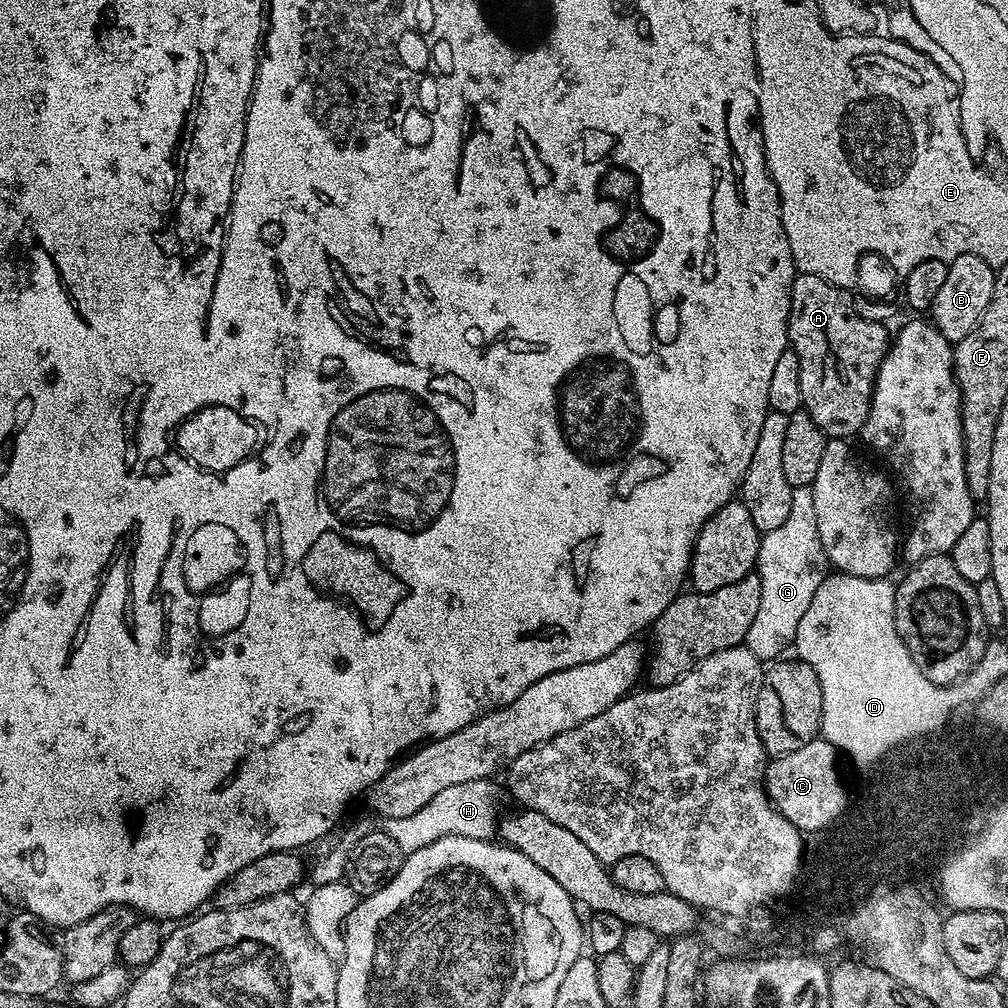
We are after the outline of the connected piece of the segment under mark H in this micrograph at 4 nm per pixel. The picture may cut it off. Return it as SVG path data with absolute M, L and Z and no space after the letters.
M491 779L462 782L462 786L446 786L434 794L424 806L409 816L401 816L392 824L390 834L405 853L433 844L443 836L465 836L475 840L492 840L498 832L496 788Z

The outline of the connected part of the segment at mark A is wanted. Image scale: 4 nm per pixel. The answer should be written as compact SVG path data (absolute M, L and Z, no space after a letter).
M799 273L792 281L792 309L788 311L788 343L798 354L802 370L802 408L829 438L852 438L866 422L872 387L890 343L890 332L884 324L862 318L856 309L853 293L836 288L814 274Z

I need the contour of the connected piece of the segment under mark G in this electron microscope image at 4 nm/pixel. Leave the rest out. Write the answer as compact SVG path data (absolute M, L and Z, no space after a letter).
M811 487L793 488L790 514L778 530L770 530L760 537L755 575L762 582L762 598L758 601L758 615L746 634L744 644L762 662L772 662L789 651L798 634L798 622L810 606L818 586L830 574L828 555L818 538L818 518L814 518L814 494Z

